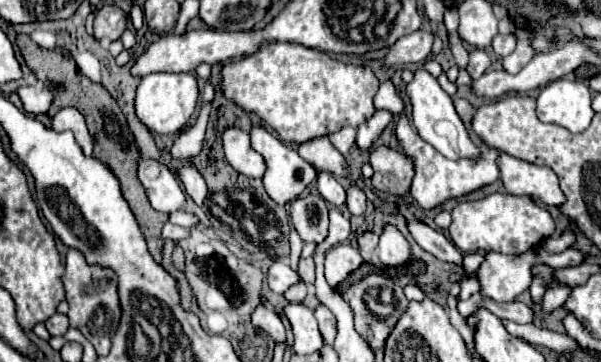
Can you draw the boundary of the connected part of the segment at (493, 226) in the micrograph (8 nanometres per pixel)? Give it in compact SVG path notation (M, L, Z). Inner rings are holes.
M493 193L481 201L467 201L453 209L453 223L449 227L451 239L463 253L497 251L497 253L525 253L537 247L555 229L547 209L537 207L529 197Z

